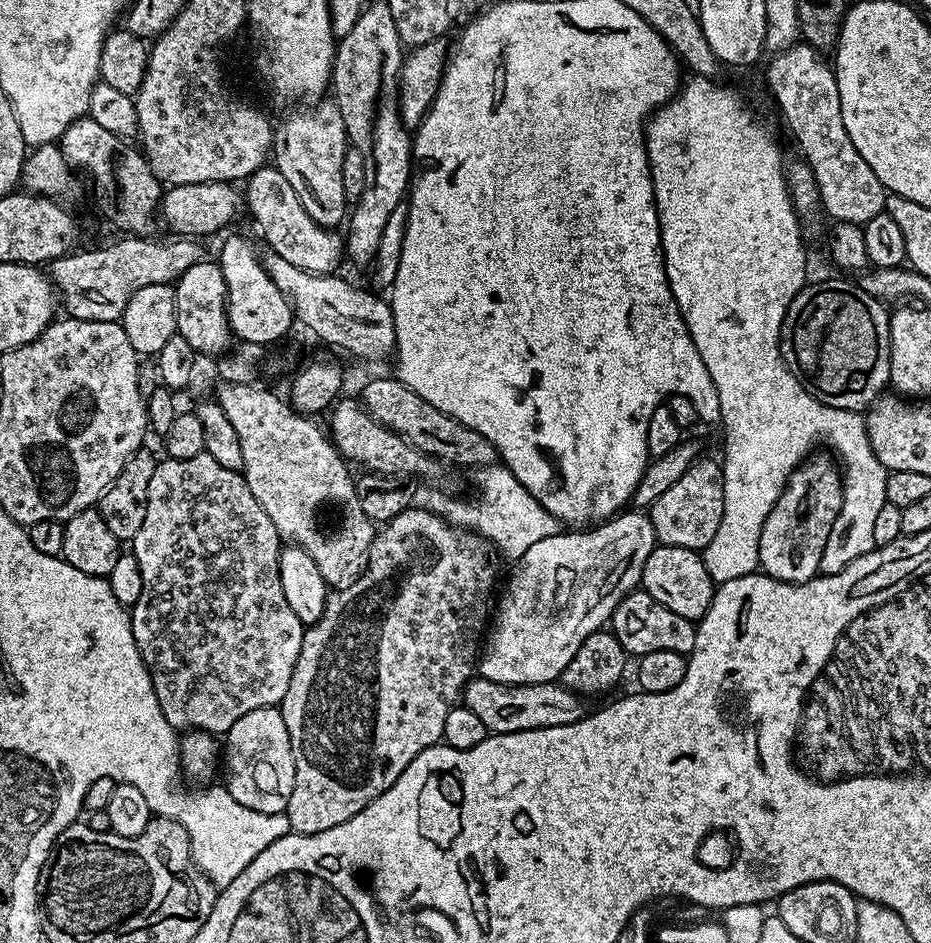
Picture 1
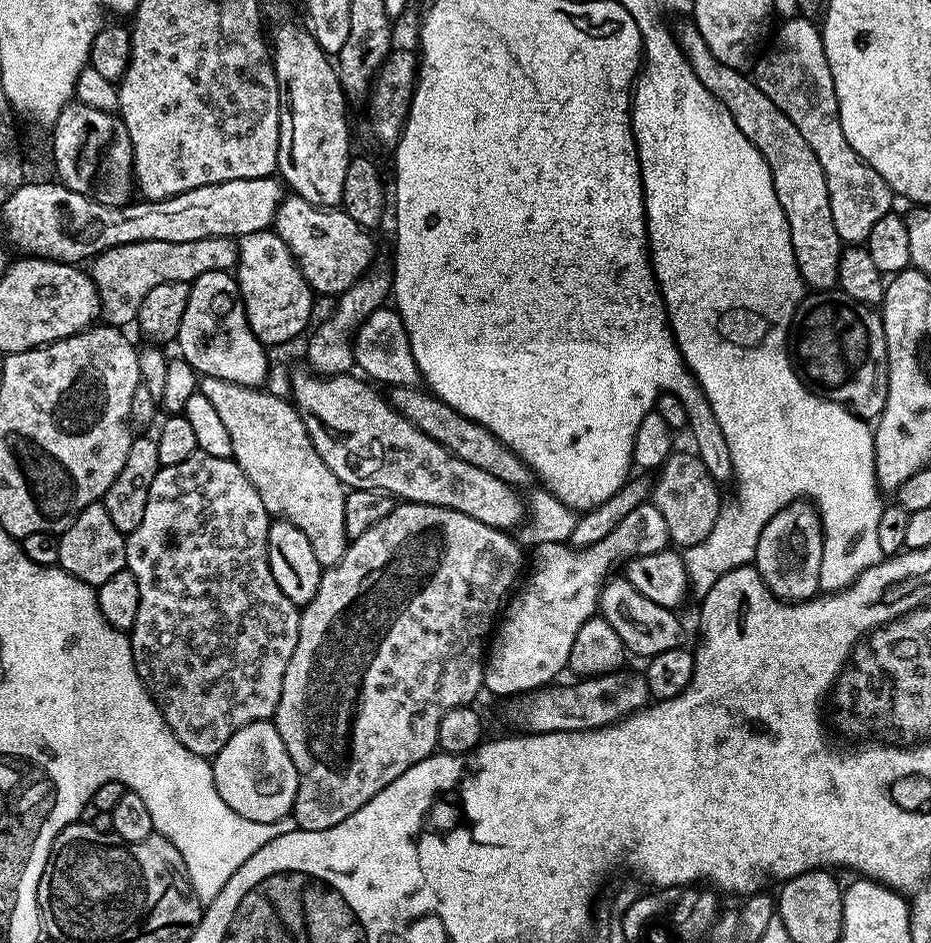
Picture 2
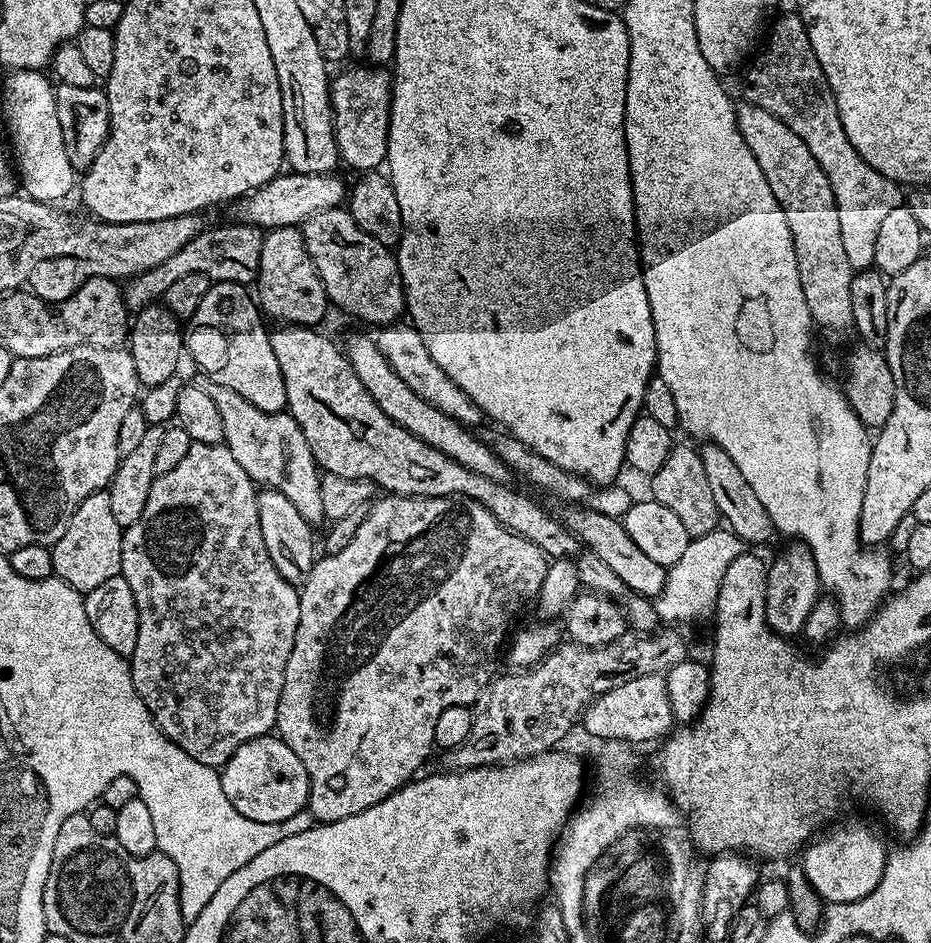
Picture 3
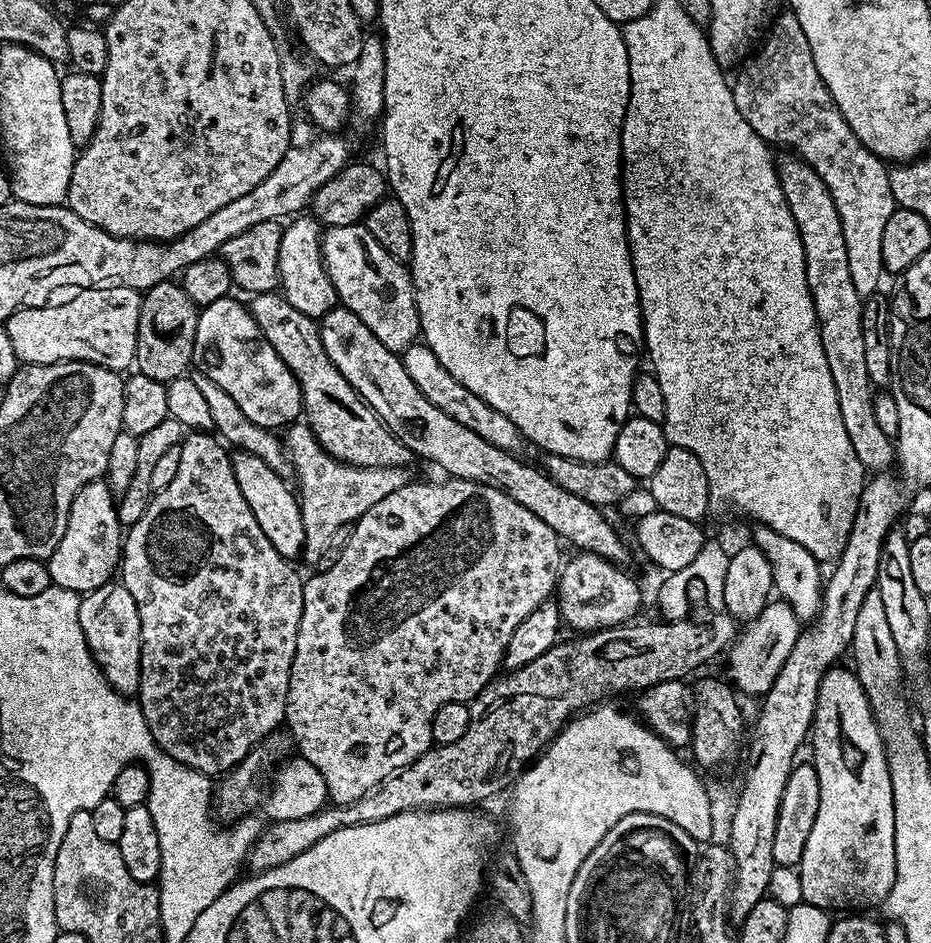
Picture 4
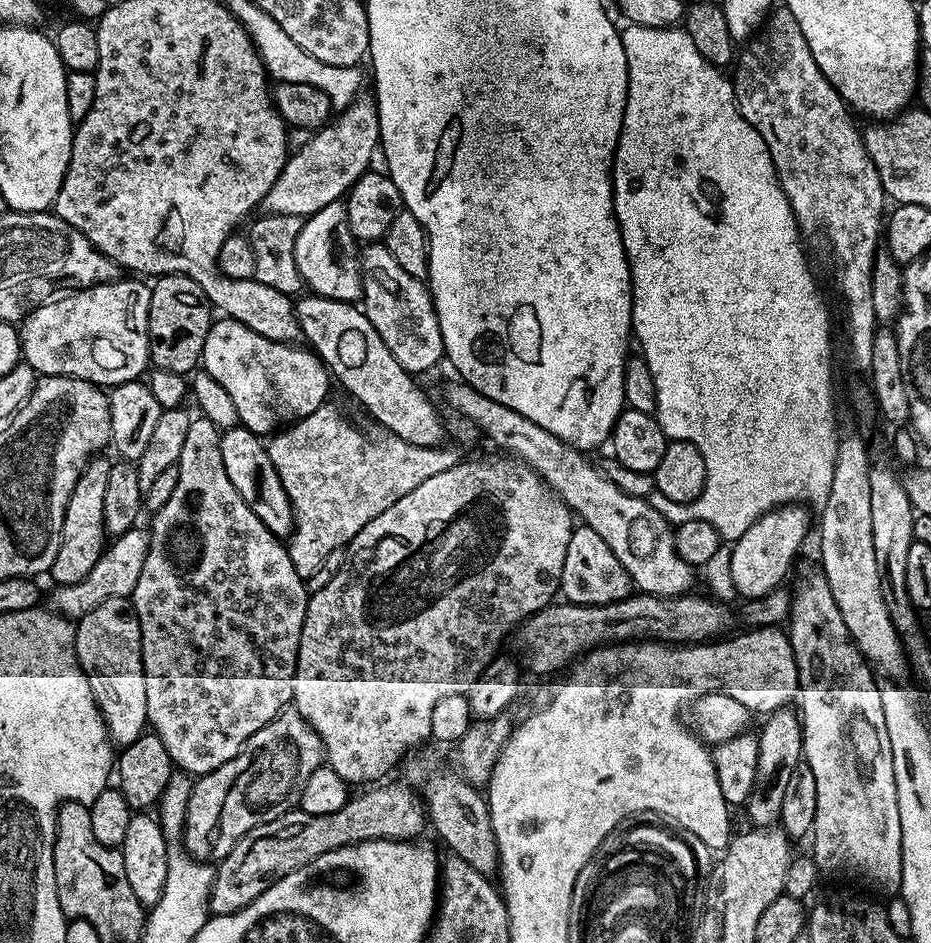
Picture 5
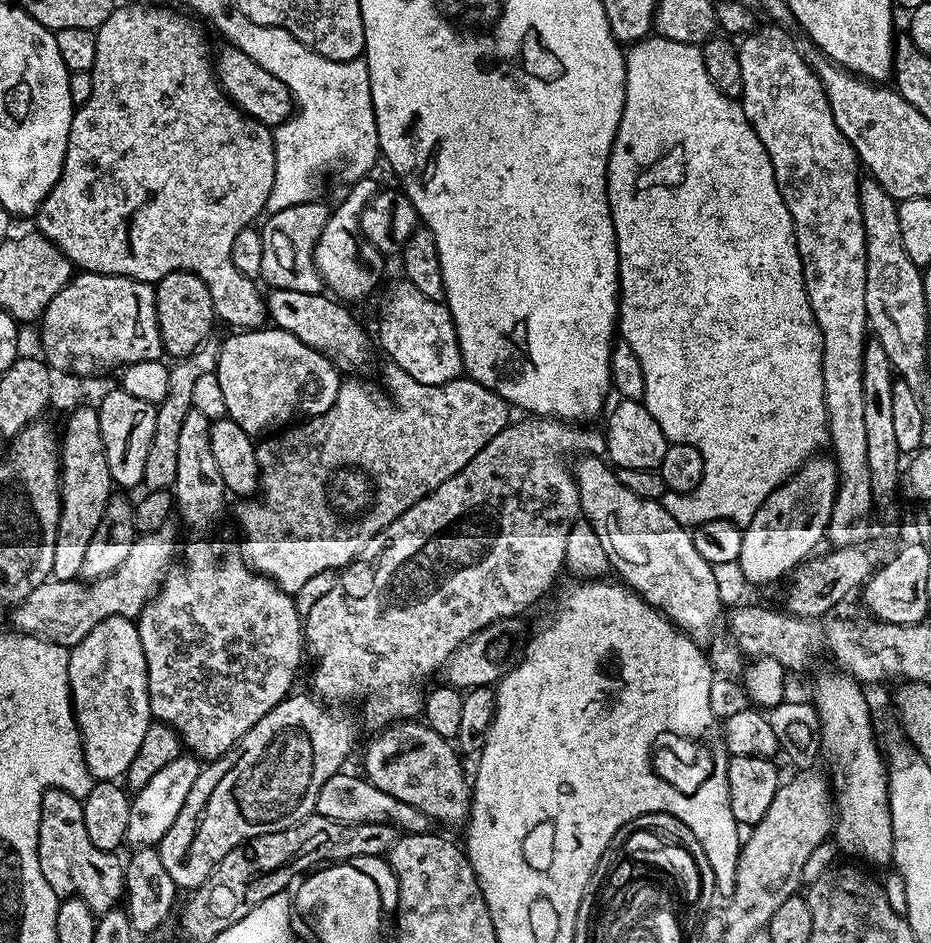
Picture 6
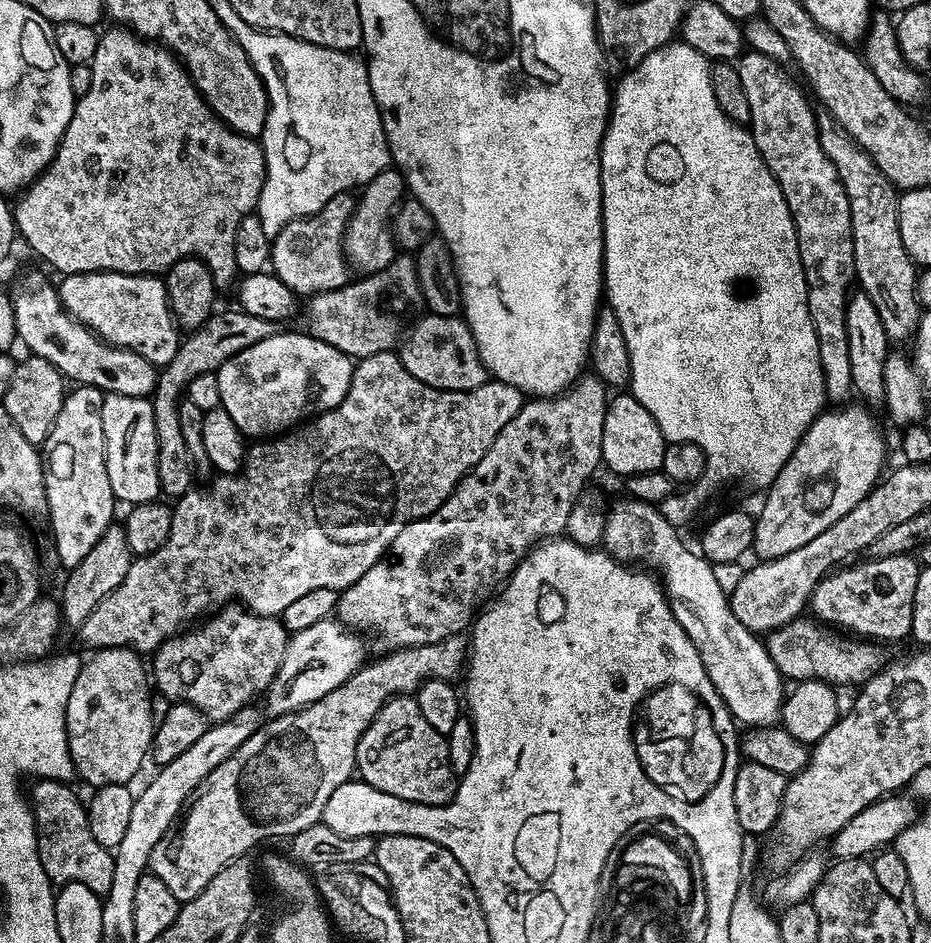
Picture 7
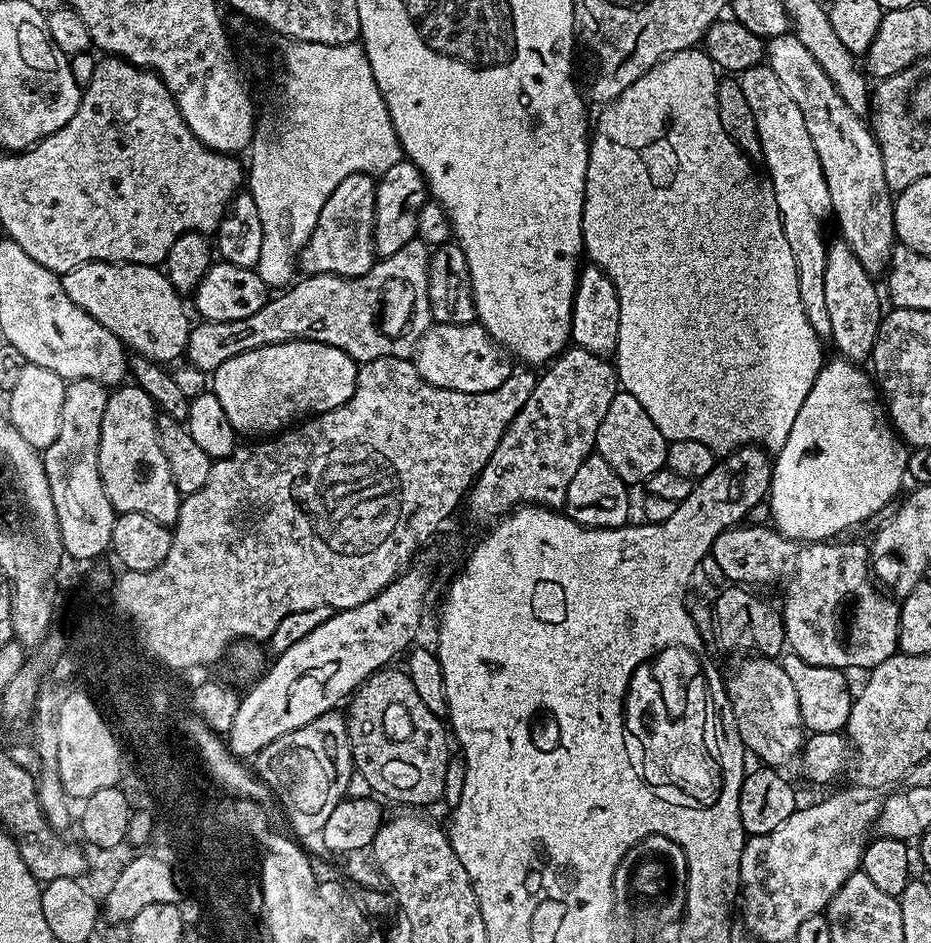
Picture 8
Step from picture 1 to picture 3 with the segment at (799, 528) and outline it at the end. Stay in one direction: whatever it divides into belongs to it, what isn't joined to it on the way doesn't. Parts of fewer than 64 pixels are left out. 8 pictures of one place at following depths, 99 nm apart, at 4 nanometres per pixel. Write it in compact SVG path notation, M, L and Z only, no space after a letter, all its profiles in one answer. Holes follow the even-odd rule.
M792 542L788 549L766 568L768 581L766 582L766 622L777 636L796 638L803 633L804 623L814 610L816 601L821 599L822 587L818 570L815 569L815 560L811 551L803 542Z

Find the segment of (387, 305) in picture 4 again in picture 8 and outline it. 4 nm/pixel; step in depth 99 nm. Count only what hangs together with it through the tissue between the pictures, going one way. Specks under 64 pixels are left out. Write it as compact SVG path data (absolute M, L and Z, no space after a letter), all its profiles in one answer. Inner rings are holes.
M479 322L466 326L446 326L445 324L433 323L432 327L426 330L426 334L420 340L420 345L416 348L414 363L418 374L426 382L439 388L458 390L466 394L498 390L498 386L502 386L502 382L506 382L506 378L514 371L514 364L509 353L496 343L496 339Z

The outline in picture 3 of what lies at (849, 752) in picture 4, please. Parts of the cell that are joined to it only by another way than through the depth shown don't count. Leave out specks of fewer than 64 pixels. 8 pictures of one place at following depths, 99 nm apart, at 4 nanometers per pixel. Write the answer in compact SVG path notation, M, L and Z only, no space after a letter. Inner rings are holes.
M846 824L807 845L802 869L812 889L825 903L860 901L873 892L885 870L888 848L879 836L862 824Z

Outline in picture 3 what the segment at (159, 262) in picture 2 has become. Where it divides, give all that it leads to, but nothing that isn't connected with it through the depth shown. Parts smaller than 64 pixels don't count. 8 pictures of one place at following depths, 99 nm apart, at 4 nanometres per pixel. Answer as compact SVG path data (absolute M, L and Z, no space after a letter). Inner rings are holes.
M231 223L224 224L221 228L209 227L195 236L186 246L182 246L182 250L174 254L174 258L166 258L162 266L154 266L142 274L131 277L122 288L124 306L129 313L137 314L153 302L159 301L164 292L170 290L172 283L178 282L178 278L186 278L186 274L202 274L212 282L255 285L262 262L264 232L259 228L253 228L251 224Z

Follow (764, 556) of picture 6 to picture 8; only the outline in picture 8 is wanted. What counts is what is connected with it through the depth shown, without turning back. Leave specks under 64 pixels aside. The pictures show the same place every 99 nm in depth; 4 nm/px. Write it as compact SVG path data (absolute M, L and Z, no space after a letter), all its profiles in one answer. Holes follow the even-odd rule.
M829 359L820 369L798 418L794 420L794 426L790 428L786 446L782 446L782 450L774 456L772 485L768 487L766 504L772 507L771 523L787 540L831 541L839 537L836 536L839 532L882 511L896 495L901 495L900 487L906 484L910 452L888 419L873 377L867 371L864 373L859 363L835 359Z

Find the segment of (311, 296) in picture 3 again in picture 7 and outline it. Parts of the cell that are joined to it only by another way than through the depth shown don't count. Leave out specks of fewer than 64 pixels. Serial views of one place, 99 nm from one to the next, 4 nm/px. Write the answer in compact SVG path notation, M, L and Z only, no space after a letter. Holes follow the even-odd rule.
M389 166L384 171L379 172L359 193L356 208L344 230L344 254L349 265L355 271L356 268L360 271L357 273L381 272L396 259L398 248L394 243L393 233L390 231L389 217L397 211L405 192L406 185L403 176L395 167Z

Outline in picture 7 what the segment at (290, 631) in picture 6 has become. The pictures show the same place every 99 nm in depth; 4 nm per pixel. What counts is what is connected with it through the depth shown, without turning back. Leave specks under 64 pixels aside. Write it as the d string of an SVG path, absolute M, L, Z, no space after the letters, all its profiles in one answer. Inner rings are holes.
M224 606L217 612L220 612L217 616L209 615L201 628L196 628L193 632L184 630L165 640L151 657L152 664L150 660L150 676L154 681L155 691L159 695L161 692L166 698L165 701L180 701L196 707L212 722L231 720L236 713L245 711L251 705L248 704L251 700L256 700L259 696L261 699L267 693L282 666L282 658L286 654L290 639L283 619L259 616L244 606Z

